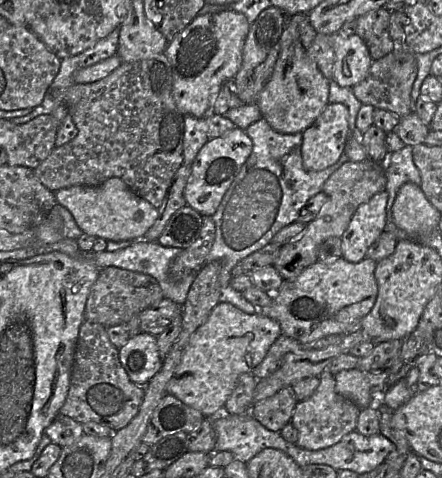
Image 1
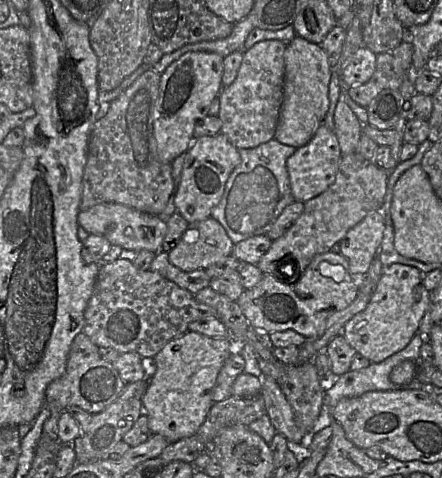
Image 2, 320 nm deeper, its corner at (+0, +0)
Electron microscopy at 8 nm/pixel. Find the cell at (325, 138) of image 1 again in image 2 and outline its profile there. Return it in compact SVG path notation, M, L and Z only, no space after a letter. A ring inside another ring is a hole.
M322 123L313 138L296 149L286 161L290 188L296 201L306 201L324 192L335 181L342 153L334 131Z

